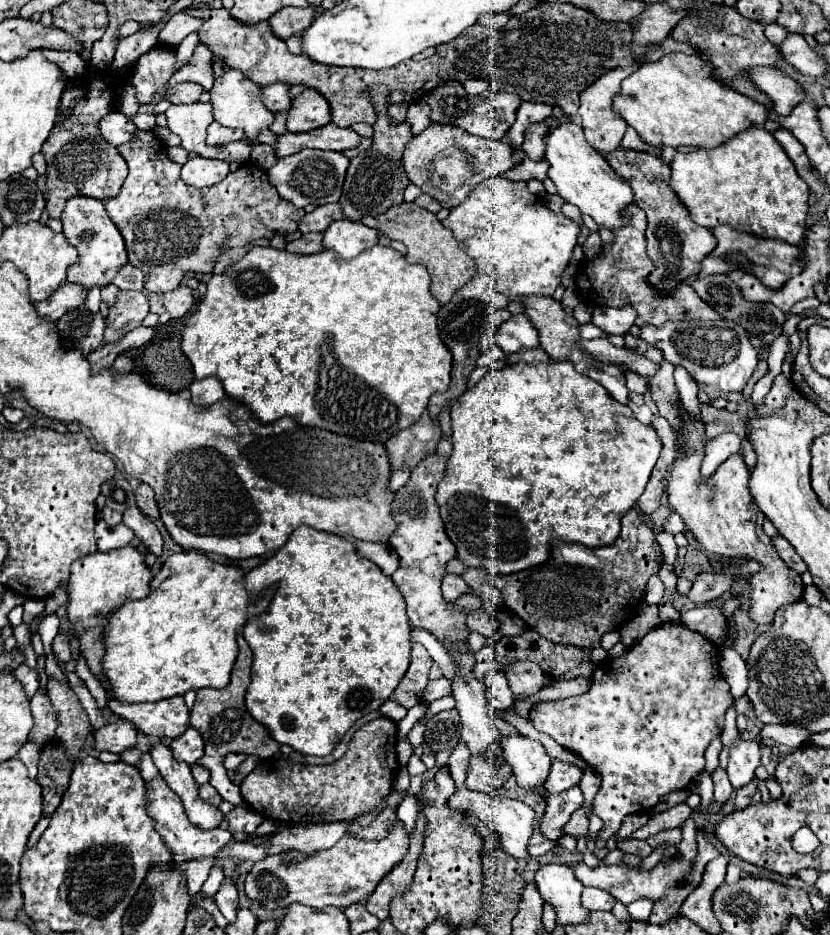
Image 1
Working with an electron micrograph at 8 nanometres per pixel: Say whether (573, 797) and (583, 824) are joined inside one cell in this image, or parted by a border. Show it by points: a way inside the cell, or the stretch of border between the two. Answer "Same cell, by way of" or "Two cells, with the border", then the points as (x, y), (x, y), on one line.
Two cells, with the border (560, 837), (561, 830), (566, 826), (566, 823), (569, 821), (569, 818), (571, 818), (571, 816), (580, 807), (582, 807)

